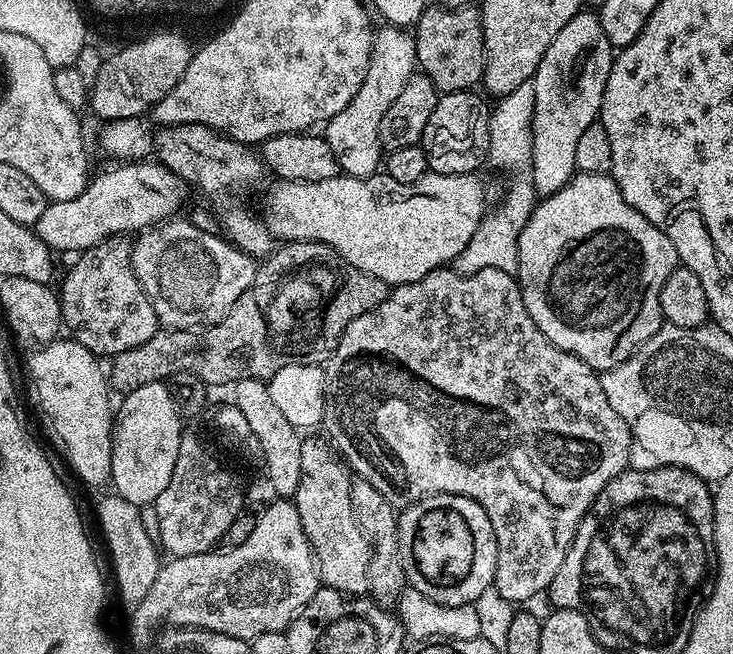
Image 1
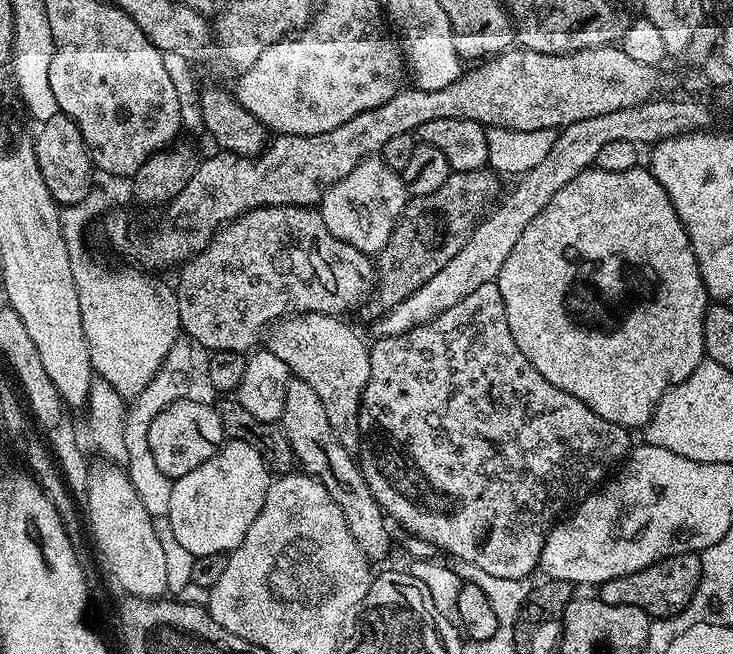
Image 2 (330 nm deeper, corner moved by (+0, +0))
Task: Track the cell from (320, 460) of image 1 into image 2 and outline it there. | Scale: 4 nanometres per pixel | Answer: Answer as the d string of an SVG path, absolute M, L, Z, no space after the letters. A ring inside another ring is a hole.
M289 379L286 390L286 406L282 421L284 436L292 448L297 465L300 464L305 473L317 480L334 498L338 510L342 510L342 518L346 518L346 526L350 526L350 534L354 534L354 542L368 555L369 561L384 560L392 548L392 540L388 537L389 521L380 509L380 504L370 494L370 486L366 486L366 478L360 473L360 465L353 453L338 442L334 430L330 426L330 418L326 418L326 406L322 406L322 398L310 390L306 382Z

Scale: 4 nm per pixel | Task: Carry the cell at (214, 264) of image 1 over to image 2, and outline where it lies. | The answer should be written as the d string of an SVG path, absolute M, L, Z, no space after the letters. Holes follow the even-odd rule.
M321 312L286 316L271 325L266 336L266 348L286 362L289 373L295 379L306 382L310 390L322 398L326 418L330 418L330 426L338 442L342 442L346 449L356 450L362 443L358 417L360 399L370 378L369 345L364 344L363 338L342 321L340 316L326 316Z

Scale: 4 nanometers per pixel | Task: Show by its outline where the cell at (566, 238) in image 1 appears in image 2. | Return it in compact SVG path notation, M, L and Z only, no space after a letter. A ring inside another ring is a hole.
M593 166L566 182L566 186L562 186L562 190L558 190L558 194L554 194L550 202L546 202L538 218L534 218L534 222L530 222L530 226L522 230L522 236L515 243L514 250L510 250L510 258L502 262L502 270L496 275L494 283L498 286L502 302L506 306L506 322L510 322L510 334L514 334L518 350L522 350L526 358L530 358L534 370L538 370L538 374L542 374L546 382L558 386L558 390L566 390L566 394L590 406L594 414L621 424L623 428L643 429L654 414L662 394L666 394L669 388L678 386L678 382L686 382L686 378L690 378L690 374L694 374L696 367L706 359L702 326L710 297L702 282L690 238L666 190L662 190L658 178L654 178L647 167L637 166L621 172L604 172Z

